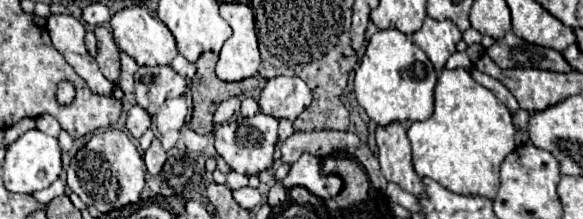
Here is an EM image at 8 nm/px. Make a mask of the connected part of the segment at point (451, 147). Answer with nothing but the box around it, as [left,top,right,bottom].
[408,70,516,198]

